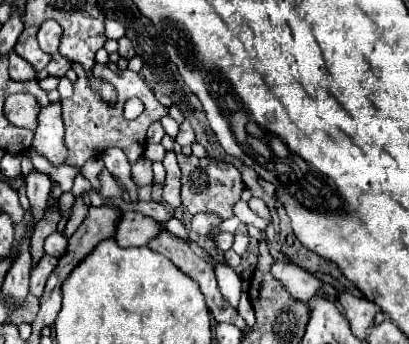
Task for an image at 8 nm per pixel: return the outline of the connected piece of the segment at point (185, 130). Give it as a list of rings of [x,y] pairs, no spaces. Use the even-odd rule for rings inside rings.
[[[184,121],[184,123],[180,125],[180,133],[176,135],[176,143],[178,143],[180,147],[184,147],[184,145],[192,145],[194,141],[196,141],[194,129],[192,129],[192,125],[190,125],[188,121]]]

